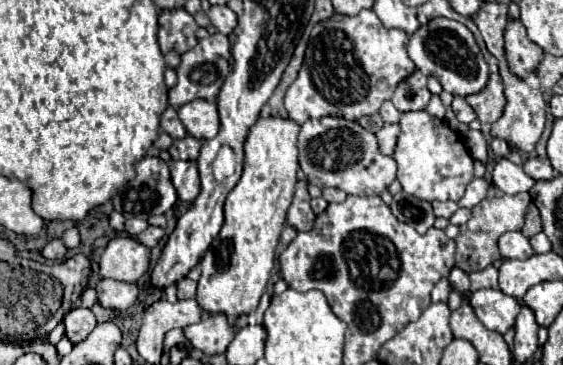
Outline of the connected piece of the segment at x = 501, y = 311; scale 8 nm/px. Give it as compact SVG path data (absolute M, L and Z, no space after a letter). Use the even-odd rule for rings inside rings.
M477 289L469 297L469 305L473 307L477 319L491 331L505 333L513 323L521 309L515 297L505 295L499 289Z

